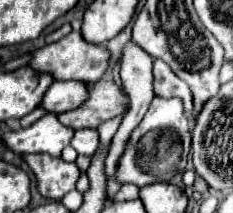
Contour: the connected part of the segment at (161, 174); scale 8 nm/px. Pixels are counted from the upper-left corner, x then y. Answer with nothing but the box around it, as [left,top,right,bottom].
[118,96,190,188]

